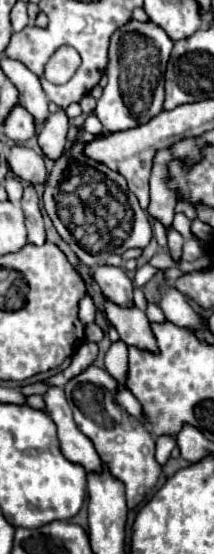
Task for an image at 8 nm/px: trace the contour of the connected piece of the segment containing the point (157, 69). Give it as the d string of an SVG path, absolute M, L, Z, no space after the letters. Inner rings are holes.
M131 20L111 36L111 62L107 66L109 82L95 108L95 116L101 120L107 134L147 124L163 110L163 74L171 48L171 38L167 38L167 34L153 22Z

